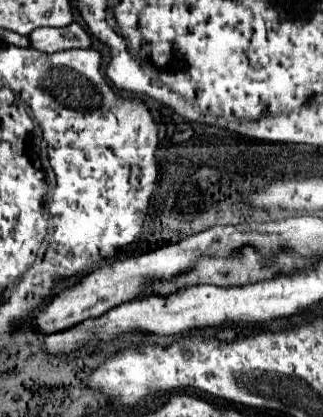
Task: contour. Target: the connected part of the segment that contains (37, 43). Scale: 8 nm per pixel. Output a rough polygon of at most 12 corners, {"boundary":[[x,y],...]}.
{"boundary":[[71,23],[35,29],[29,47],[45,53],[87,49],[89,33]]}

